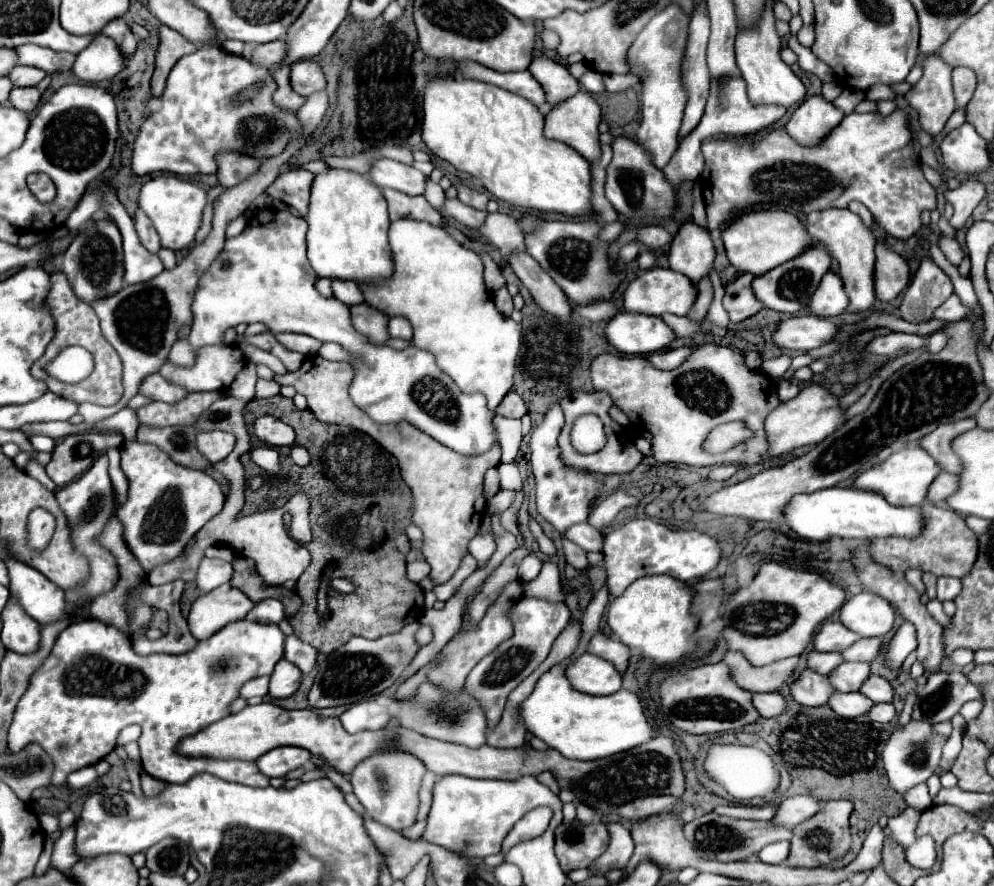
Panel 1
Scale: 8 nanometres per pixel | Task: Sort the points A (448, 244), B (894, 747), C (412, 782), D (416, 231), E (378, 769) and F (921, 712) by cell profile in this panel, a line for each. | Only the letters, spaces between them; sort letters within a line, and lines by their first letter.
A D
B
C E
F

